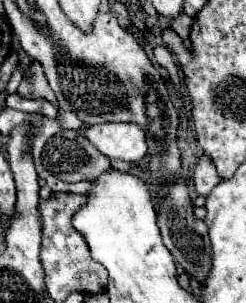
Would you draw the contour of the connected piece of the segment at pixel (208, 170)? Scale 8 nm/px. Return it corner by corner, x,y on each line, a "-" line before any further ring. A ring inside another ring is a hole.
204,155
202,159
199,159
196,169
194,169
194,187
196,187
196,193
202,195
202,197
208,197
210,191
220,183
220,177
216,173
215,165
212,165
212,161
208,161
208,157

